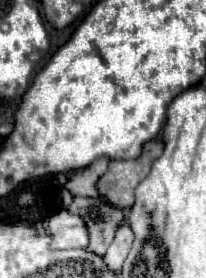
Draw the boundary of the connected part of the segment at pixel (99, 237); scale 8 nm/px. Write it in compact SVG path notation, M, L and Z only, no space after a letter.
M76 197L68 211L86 221L90 233L86 249L100 257L106 253L108 245L112 243L118 223L126 219L126 213L116 205L110 205L104 197L92 197L92 199Z

